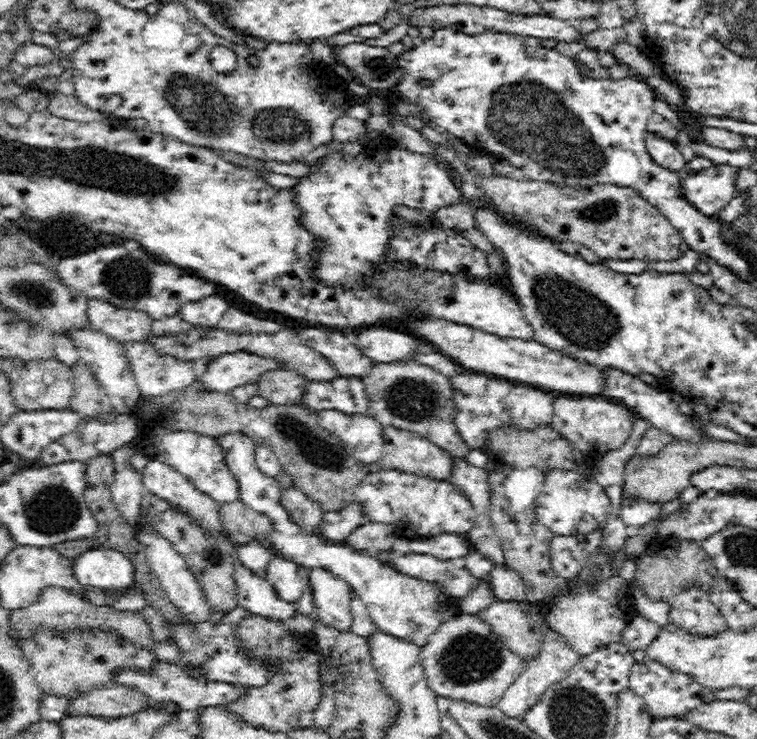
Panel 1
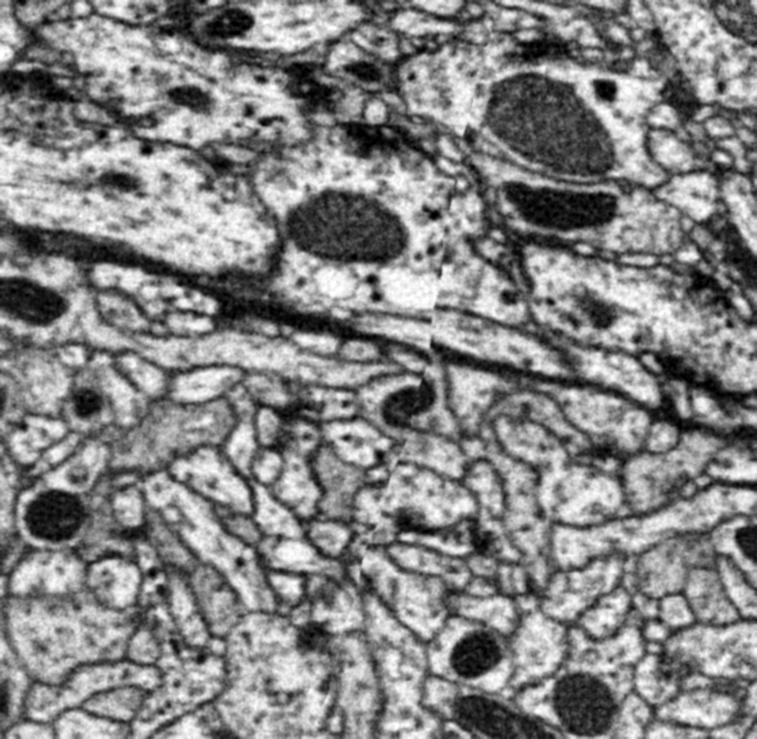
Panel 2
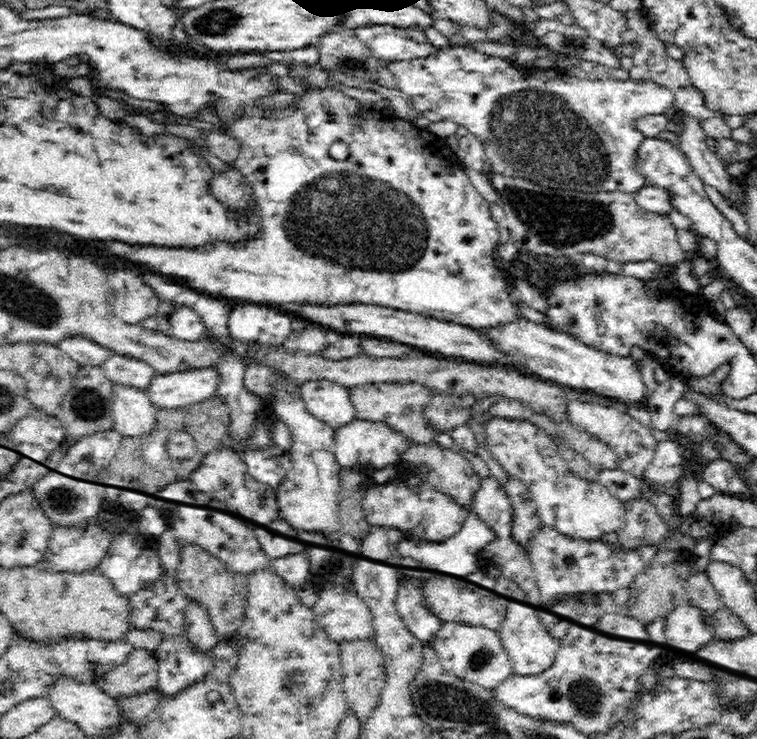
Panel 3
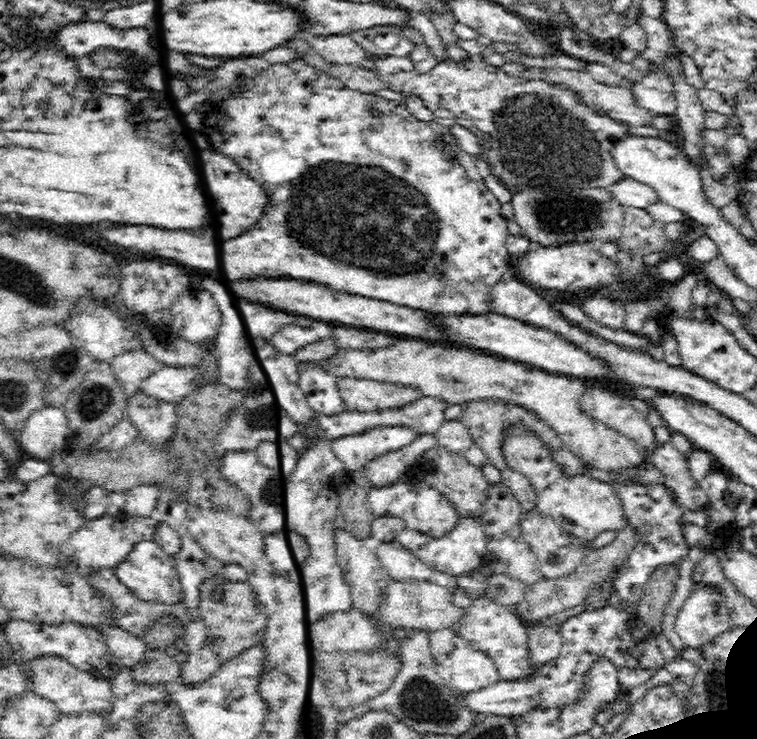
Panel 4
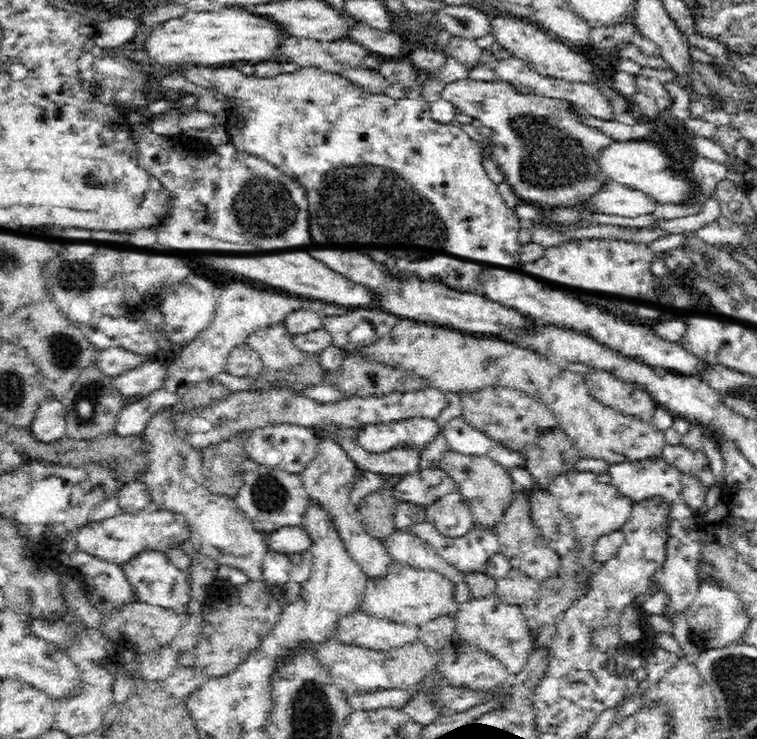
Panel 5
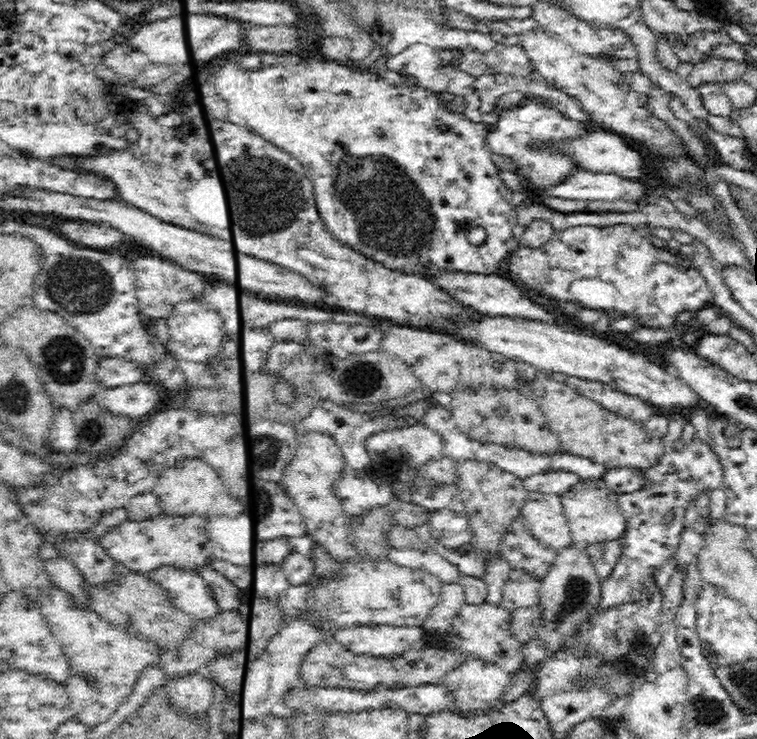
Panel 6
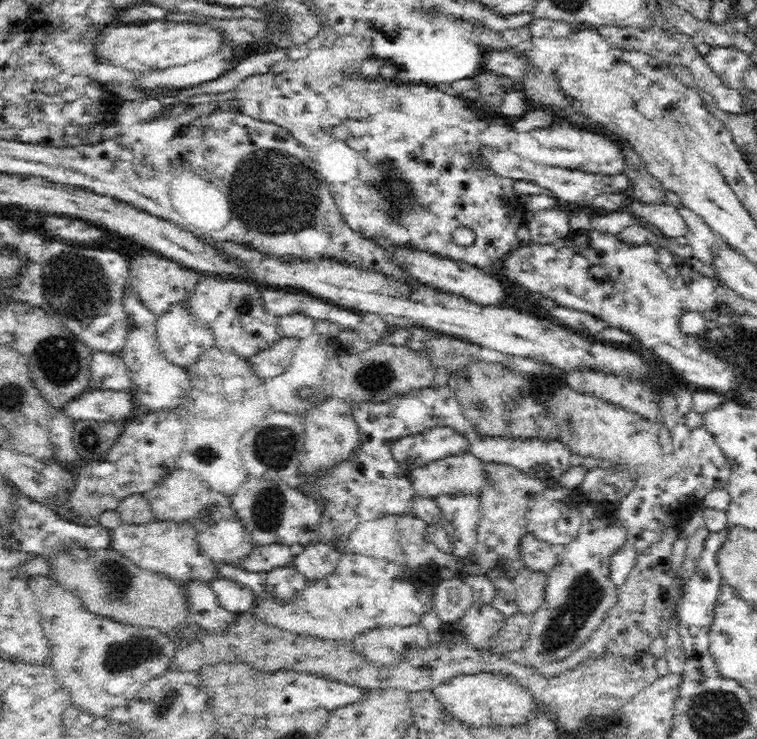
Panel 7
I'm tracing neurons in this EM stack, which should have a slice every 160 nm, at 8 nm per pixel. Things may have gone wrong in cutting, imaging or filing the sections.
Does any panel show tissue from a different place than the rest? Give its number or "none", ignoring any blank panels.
none

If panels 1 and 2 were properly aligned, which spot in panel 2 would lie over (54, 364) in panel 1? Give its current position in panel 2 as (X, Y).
(52, 371)

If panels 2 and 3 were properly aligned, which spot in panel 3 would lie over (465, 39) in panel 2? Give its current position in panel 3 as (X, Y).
(466, 34)

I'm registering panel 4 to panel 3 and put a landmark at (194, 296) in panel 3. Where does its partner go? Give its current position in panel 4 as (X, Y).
(211, 287)

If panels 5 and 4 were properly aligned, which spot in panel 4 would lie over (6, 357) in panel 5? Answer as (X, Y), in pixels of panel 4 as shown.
(11, 366)

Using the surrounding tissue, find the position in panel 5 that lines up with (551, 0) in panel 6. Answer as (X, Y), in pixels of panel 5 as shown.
(555, 3)

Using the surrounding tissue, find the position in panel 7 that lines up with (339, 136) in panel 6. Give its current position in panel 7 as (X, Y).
(348, 135)

